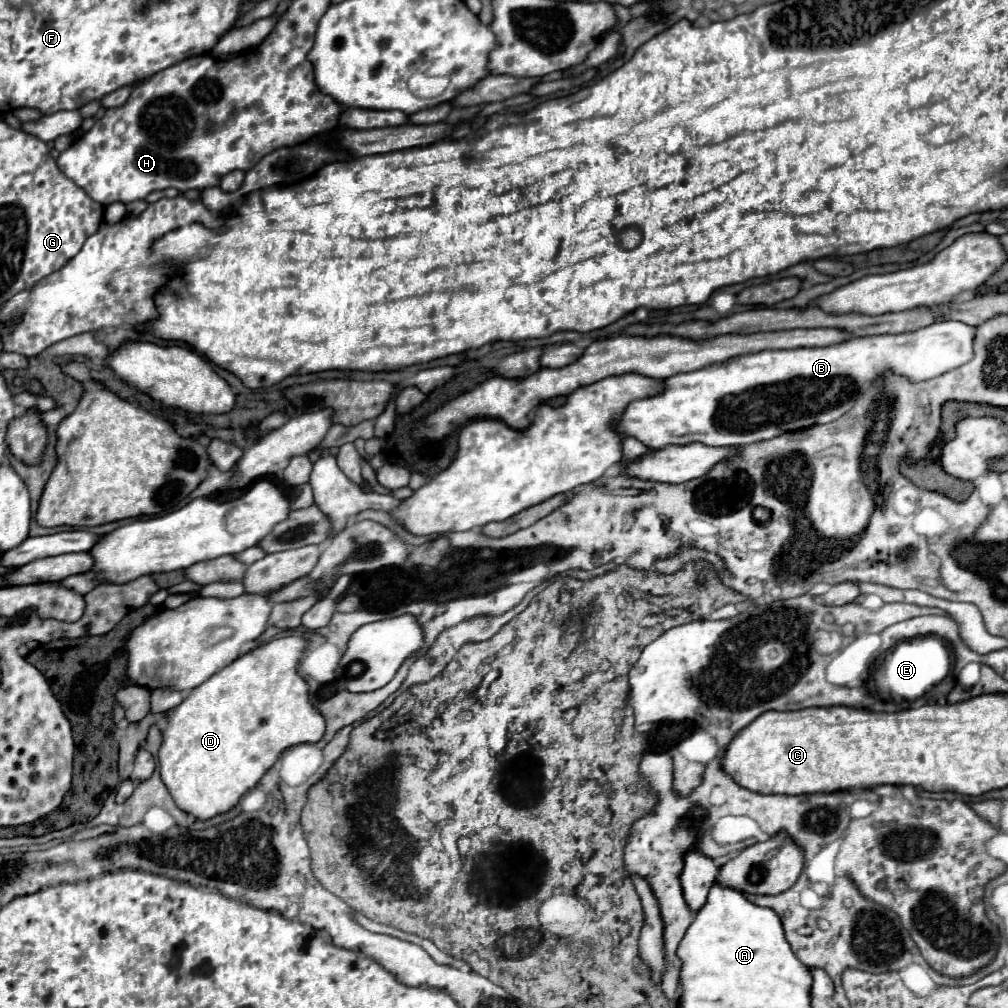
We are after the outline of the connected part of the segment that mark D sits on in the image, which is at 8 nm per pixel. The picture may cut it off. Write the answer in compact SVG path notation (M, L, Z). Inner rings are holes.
M298 636L276 638L256 650L240 656L230 666L216 672L202 686L194 688L190 696L170 710L168 728L162 732L162 746L158 754L160 776L170 796L186 814L198 820L210 820L232 810L238 800L258 784L278 756L296 744L318 742L324 734L324 718L308 698L308 684L296 674L296 664L304 652L306 642Z

